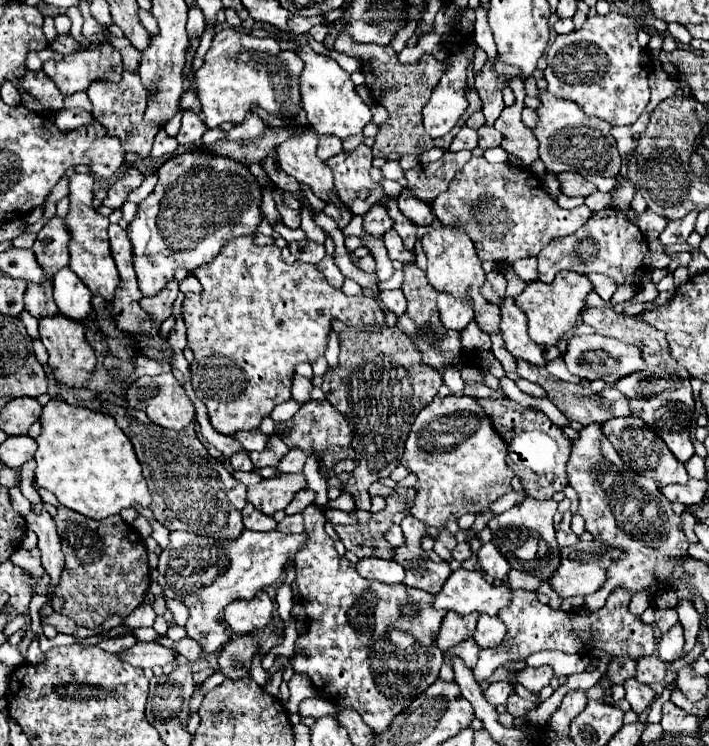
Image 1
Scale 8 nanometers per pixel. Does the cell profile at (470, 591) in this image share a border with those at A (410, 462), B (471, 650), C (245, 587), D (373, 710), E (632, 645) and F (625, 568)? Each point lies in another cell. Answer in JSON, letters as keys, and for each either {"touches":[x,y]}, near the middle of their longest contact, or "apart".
{"A":"apart","B":"apart","C":"apart","D":{"touches":[434,606]},"E":{"touches":[507,602]},"F":"apart"}

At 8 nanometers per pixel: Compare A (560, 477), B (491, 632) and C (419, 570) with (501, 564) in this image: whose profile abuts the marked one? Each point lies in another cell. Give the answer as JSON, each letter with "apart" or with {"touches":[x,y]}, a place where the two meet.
{"A":"apart","B":"apart","C":"apart"}

